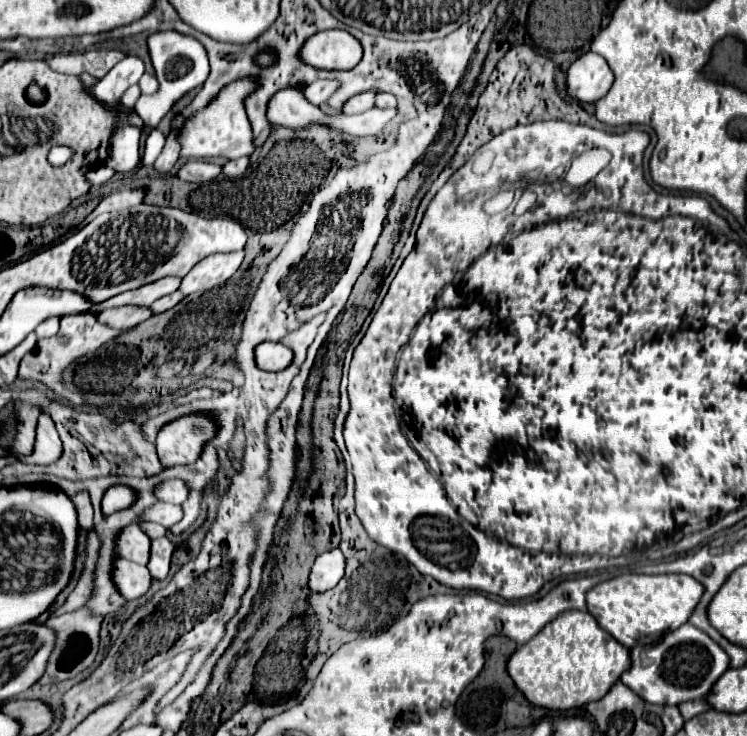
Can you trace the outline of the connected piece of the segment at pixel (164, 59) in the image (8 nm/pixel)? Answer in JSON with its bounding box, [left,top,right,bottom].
[134,31,210,129]

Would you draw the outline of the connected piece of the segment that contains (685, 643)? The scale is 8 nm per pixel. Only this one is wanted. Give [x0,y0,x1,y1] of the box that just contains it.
[620,623,730,705]

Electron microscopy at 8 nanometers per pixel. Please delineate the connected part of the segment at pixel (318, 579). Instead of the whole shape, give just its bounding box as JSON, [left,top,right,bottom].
[308,549,346,593]

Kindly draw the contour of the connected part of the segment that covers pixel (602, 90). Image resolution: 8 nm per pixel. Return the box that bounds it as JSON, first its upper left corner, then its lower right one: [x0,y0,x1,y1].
[568,51,614,101]

